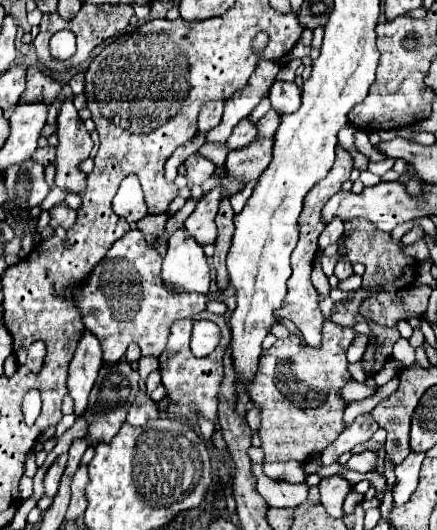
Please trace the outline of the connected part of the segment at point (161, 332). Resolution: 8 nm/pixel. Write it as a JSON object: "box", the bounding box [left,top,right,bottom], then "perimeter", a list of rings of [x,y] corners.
{"box":[74,230,208,364],"perimeter":[[[130,230],[118,242],[114,242],[112,250],[108,250],[106,258],[94,268],[94,272],[86,280],[86,284],[76,288],[74,302],[76,302],[78,310],[82,312],[86,330],[90,330],[102,346],[104,364],[118,362],[126,354],[126,348],[130,342],[136,342],[144,356],[148,356],[148,354],[160,356],[164,352],[170,326],[180,318],[194,318],[196,314],[200,314],[206,308],[206,302],[208,302],[206,296],[194,294],[194,292],[174,292],[170,288],[166,288],[162,282],[162,276],[160,276],[160,268],[162,268],[162,256],[144,240],[144,234],[140,230]]]}

